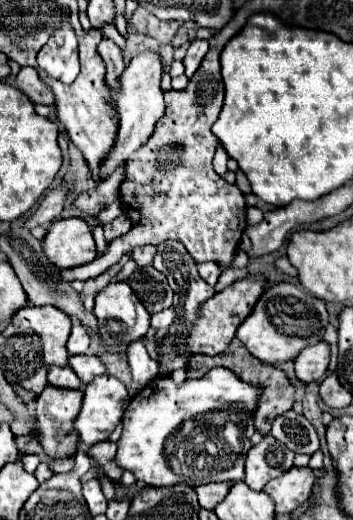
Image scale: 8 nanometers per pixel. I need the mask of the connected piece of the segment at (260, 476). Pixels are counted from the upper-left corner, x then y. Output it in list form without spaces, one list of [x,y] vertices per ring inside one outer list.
[[[271,434],[263,436],[263,440],[251,448],[247,454],[245,464],[245,484],[251,490],[263,490],[263,486],[287,472],[293,466],[295,454],[283,446],[279,440],[275,440]]]

